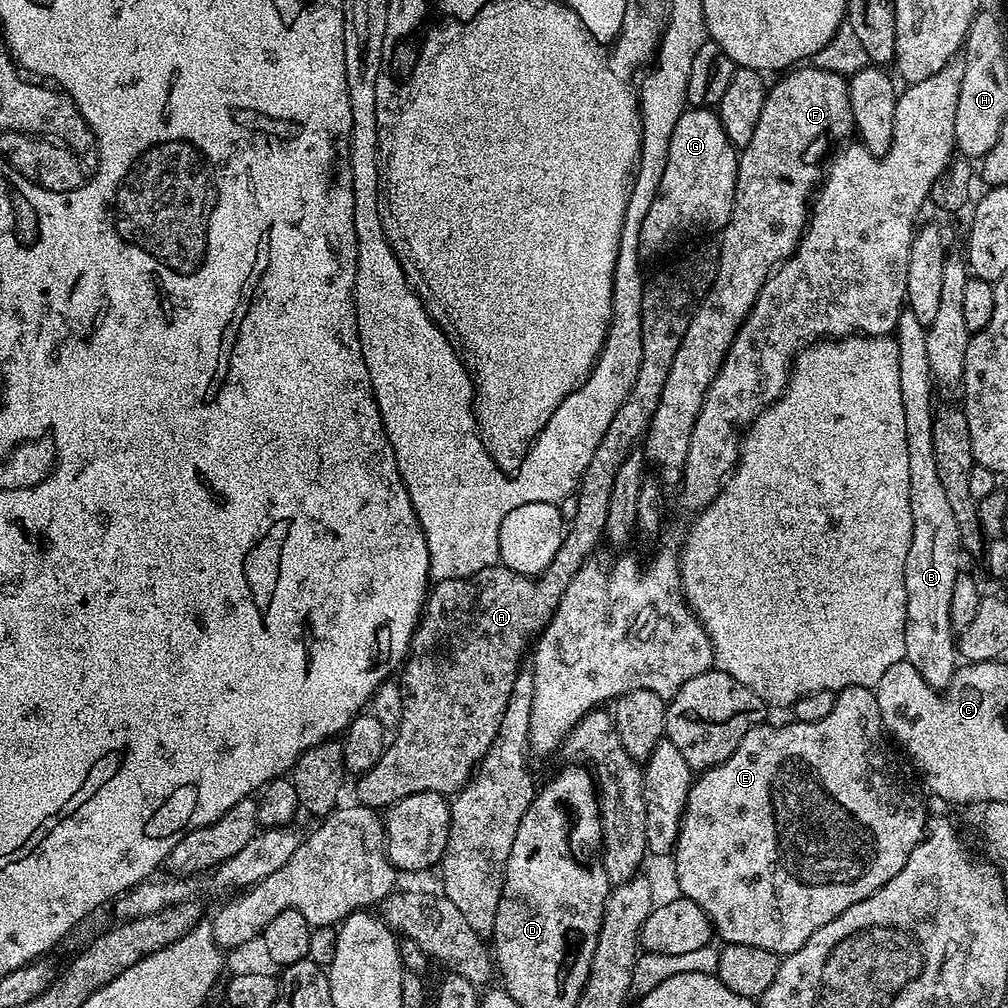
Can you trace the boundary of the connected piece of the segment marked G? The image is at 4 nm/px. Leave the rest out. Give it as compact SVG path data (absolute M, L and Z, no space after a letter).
M685 107L684 113L674 125L674 134L670 134L670 154L666 157L666 170L662 174L662 183L658 185L658 194L654 194L654 202L650 202L650 210L642 221L641 253L660 252L679 236L696 232L699 228L723 230L728 225L734 206L739 165L738 150L732 145L730 138L726 138L726 130L719 115L711 107Z

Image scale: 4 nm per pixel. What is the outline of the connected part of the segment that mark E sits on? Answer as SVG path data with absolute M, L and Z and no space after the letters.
M862 686L844 688L841 692L835 693L836 701L826 714L818 722L791 722L784 724L781 728L775 728L771 722L760 724L757 728L752 728L738 742L738 750L713 768L703 769L693 779L692 789L686 802L684 818L680 823L680 833L674 853L676 860L676 884L679 895L690 898L702 906L702 910L707 914L708 920L712 923L715 935L721 936L724 944L737 944L738 946L758 946L762 950L775 952L777 956L783 958L794 950L798 950L826 922L838 918L850 906L870 898L890 878L906 866L906 858L918 846L918 842L928 827L929 809L924 809L924 800L912 789L912 784L900 773L900 764L896 761L894 753L888 749L890 745L889 737L884 730L882 714L878 710L878 698L875 691Z

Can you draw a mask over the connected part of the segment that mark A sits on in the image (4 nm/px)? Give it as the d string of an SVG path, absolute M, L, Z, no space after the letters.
M719 243L696 244L689 252L682 253L677 260L670 261L665 268L647 277L642 298L642 358L638 378L634 378L630 394L626 394L622 406L618 406L614 418L610 418L610 426L606 434L602 434L602 442L598 442L598 450L594 450L594 458L590 458L590 466L586 466L582 474L580 487L574 496L576 513L572 520L570 516L564 541L548 568L540 575L531 577L515 573L498 563L466 578L438 580L431 585L424 611L420 614L420 623L416 625L412 644L402 665L404 673L398 676L400 690L404 693L400 727L395 729L393 736L396 737L393 740L391 737L382 755L371 761L372 769L356 784L355 799L364 807L387 810L402 798L423 792L455 794L471 780L480 759L496 743L496 732L506 714L508 699L522 670L523 664L520 663L523 660L525 663L530 641L544 631L558 602L562 602L562 594L566 594L566 586L570 586L570 578L574 578L574 574L578 574L580 567L595 553L592 551L596 543L604 540L606 510L610 510L614 474L618 474L618 466L622 466L626 454L630 454L647 433L654 410L658 410L658 398L662 398L662 386L666 386L666 374L670 374L674 354L678 354L678 346L682 346L682 334L686 334L686 326L690 326L690 318L694 318L702 298L706 298L718 274L719 261Z

